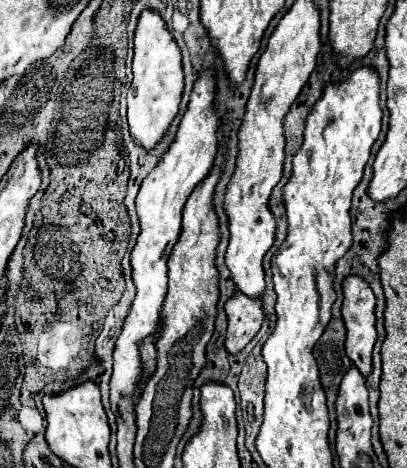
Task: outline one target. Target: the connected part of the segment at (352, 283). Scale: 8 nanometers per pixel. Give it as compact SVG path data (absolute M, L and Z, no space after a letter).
M348 276L344 280L344 284L342 284L342 290L344 290L342 318L344 318L346 330L348 330L348 336L346 336L346 354L354 362L354 366L362 372L362 376L366 378L372 372L372 350L374 350L374 342L378 338L378 332L376 332L376 314L374 314L376 296L370 290L368 282L362 280L360 276Z

